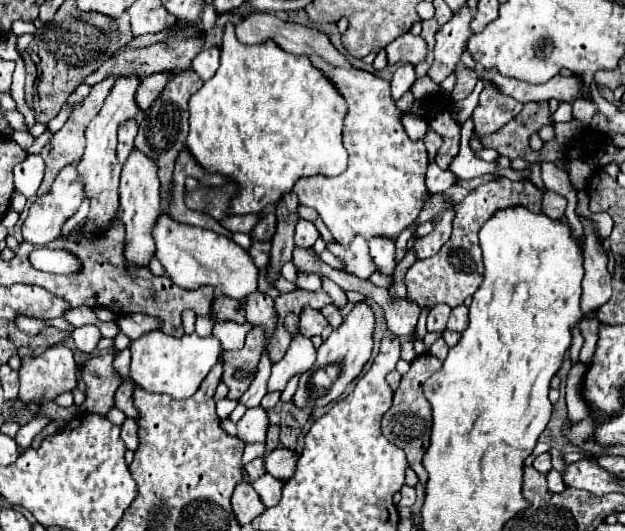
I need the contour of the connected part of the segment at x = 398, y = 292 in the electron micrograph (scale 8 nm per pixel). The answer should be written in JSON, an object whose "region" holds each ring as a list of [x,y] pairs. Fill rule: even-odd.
{"region":[[[410,249],[408,250],[404,258],[397,264],[393,273],[394,282],[389,288],[393,298],[396,299],[406,298],[407,287],[405,284],[405,274],[409,269],[409,267],[412,264],[414,264],[415,260],[416,254],[414,250]]]}

